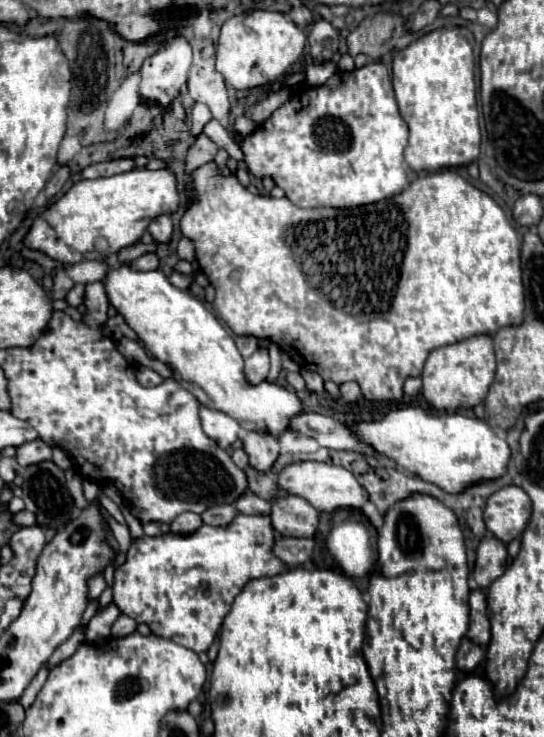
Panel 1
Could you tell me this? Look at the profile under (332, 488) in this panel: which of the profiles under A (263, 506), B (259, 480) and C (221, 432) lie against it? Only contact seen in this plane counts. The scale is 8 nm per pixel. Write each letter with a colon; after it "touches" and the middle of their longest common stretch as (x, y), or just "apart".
A: apart
B: touches (277, 482)
C: apart

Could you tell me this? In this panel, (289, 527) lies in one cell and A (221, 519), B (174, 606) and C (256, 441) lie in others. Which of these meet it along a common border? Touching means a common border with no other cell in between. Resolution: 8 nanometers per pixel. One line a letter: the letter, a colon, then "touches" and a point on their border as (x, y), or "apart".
A: apart
B: touches (271, 522)
C: apart

